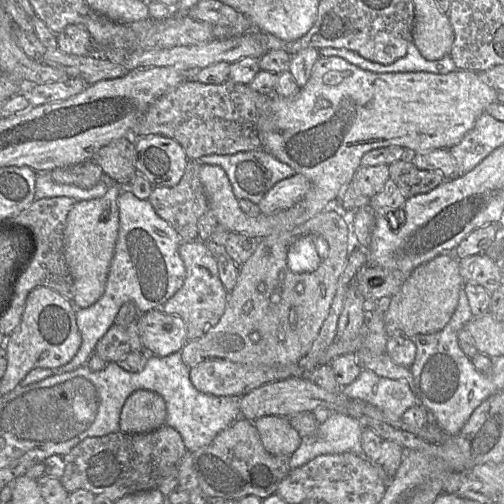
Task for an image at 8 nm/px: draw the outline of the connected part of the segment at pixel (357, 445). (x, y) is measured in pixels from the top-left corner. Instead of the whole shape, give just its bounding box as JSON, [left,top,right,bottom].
[290,412,364,469]

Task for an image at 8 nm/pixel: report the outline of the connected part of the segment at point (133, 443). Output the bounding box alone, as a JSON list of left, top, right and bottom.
[60,424,186,502]

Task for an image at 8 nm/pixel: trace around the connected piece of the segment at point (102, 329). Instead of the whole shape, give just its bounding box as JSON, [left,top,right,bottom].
[57,189,186,374]

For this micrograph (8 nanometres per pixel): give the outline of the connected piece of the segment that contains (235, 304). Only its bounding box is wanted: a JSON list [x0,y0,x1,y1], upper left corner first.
[180,206,349,368]

